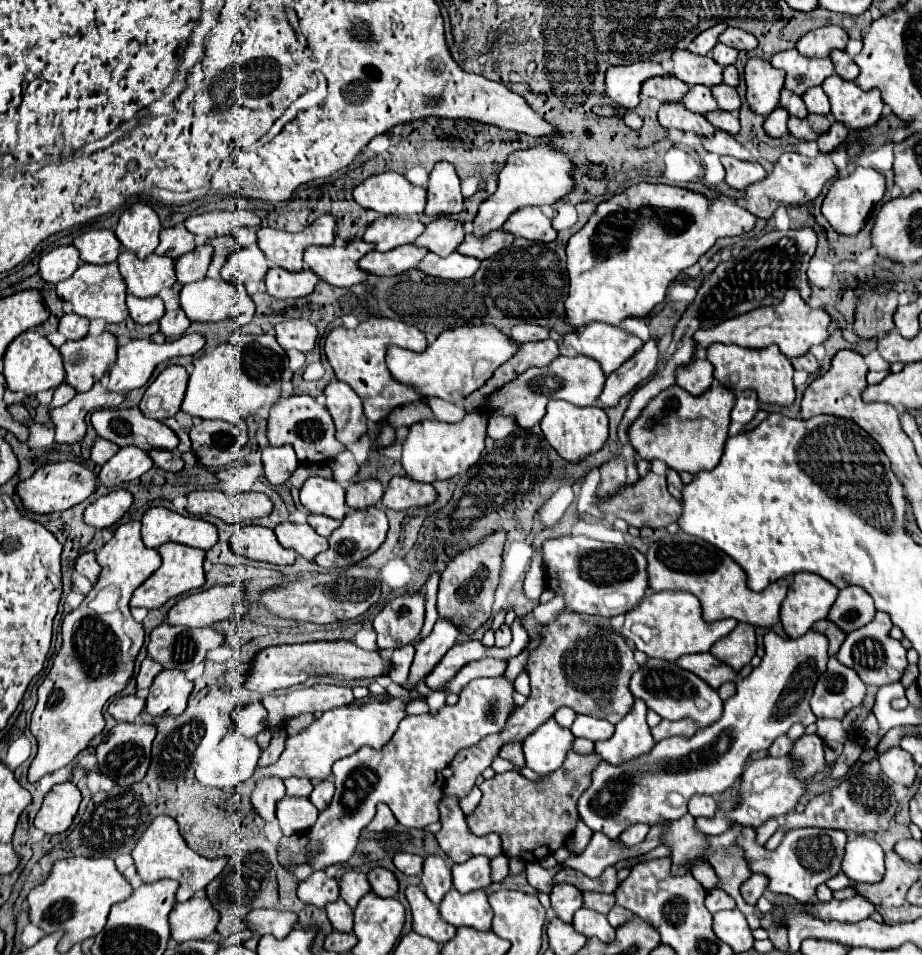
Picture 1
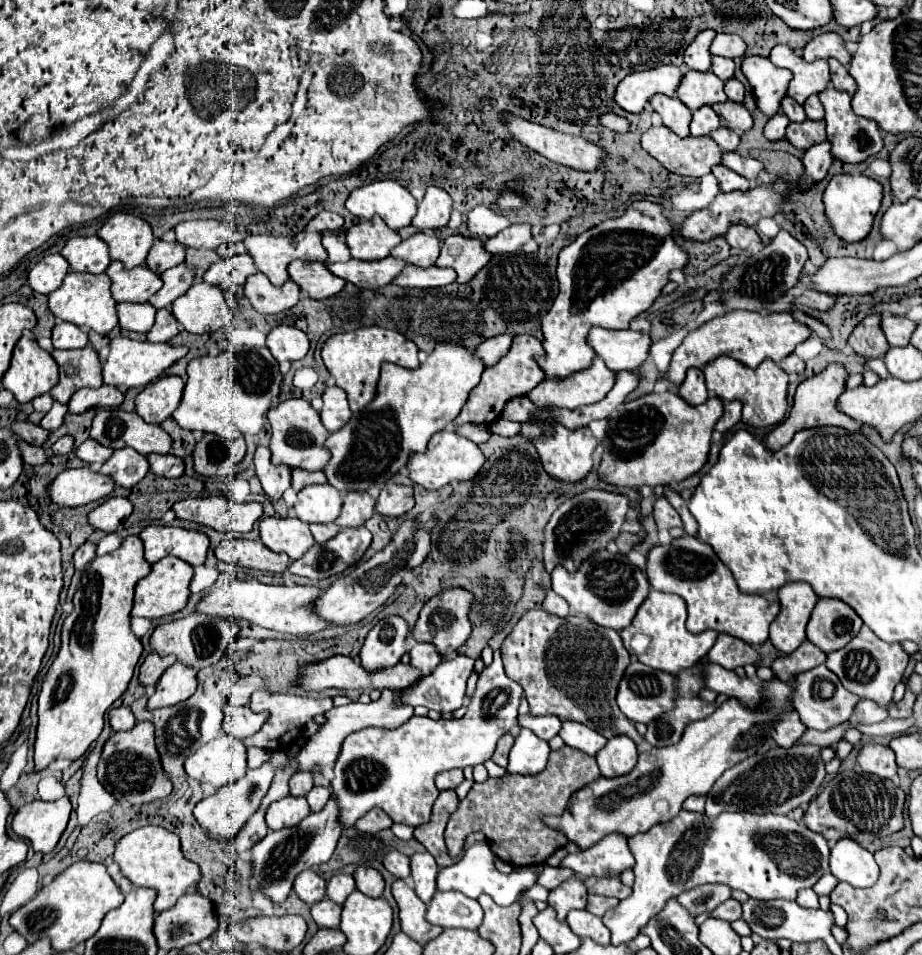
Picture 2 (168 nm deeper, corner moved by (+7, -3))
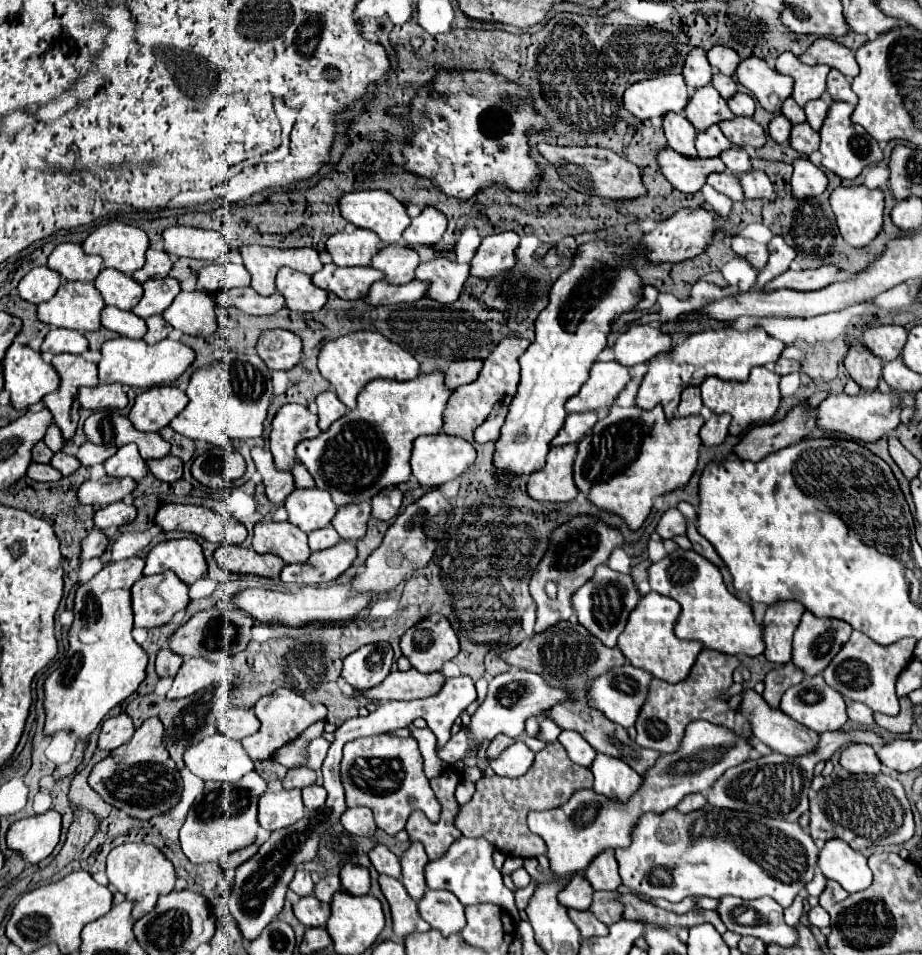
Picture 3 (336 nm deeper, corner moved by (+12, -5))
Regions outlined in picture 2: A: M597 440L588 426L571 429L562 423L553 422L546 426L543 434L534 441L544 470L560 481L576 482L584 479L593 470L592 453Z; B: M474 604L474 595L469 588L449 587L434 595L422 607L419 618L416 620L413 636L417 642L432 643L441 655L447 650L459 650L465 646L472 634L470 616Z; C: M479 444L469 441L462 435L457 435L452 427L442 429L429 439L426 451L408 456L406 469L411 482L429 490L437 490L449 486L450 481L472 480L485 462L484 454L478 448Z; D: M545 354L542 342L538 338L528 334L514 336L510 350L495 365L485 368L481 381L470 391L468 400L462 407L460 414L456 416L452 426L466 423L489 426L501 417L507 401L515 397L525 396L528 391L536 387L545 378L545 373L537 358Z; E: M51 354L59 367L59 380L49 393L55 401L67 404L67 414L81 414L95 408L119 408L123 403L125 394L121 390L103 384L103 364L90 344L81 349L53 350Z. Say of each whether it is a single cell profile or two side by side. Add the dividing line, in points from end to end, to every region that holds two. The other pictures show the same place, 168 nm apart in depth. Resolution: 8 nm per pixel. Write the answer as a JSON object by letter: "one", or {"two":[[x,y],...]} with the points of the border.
{"A":"one","B":"one","C":"one","D":"one","E":{"two":[[102,385],[96,388],[78,388],[71,395],[67,404]]}}

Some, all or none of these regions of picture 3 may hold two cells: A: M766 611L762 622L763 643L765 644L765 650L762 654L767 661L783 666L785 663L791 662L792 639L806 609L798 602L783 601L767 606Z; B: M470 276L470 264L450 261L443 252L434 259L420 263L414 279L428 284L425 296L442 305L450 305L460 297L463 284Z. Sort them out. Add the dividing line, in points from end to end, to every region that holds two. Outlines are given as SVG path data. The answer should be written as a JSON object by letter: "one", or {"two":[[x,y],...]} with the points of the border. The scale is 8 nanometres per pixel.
{"A":"one","B":"one"}

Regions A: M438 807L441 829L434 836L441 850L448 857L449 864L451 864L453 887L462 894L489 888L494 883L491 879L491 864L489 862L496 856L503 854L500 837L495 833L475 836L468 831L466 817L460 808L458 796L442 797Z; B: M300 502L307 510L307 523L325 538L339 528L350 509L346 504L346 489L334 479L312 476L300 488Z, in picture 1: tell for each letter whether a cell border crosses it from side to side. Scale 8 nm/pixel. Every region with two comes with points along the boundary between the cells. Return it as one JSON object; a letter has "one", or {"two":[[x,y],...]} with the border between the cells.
{"A":{"two":[[490,859],[486,855],[479,854],[473,855],[464,861],[451,864]]},"B":{"two":[[309,513],[320,513],[340,521]]}}

